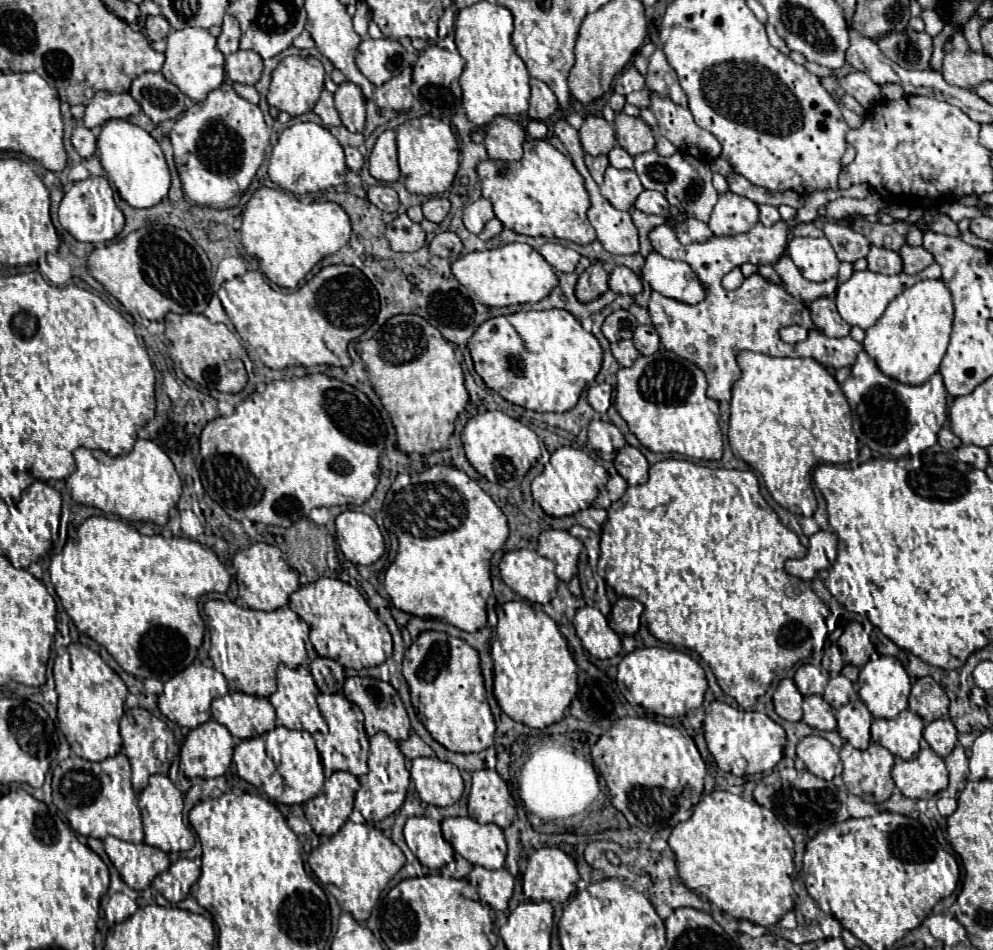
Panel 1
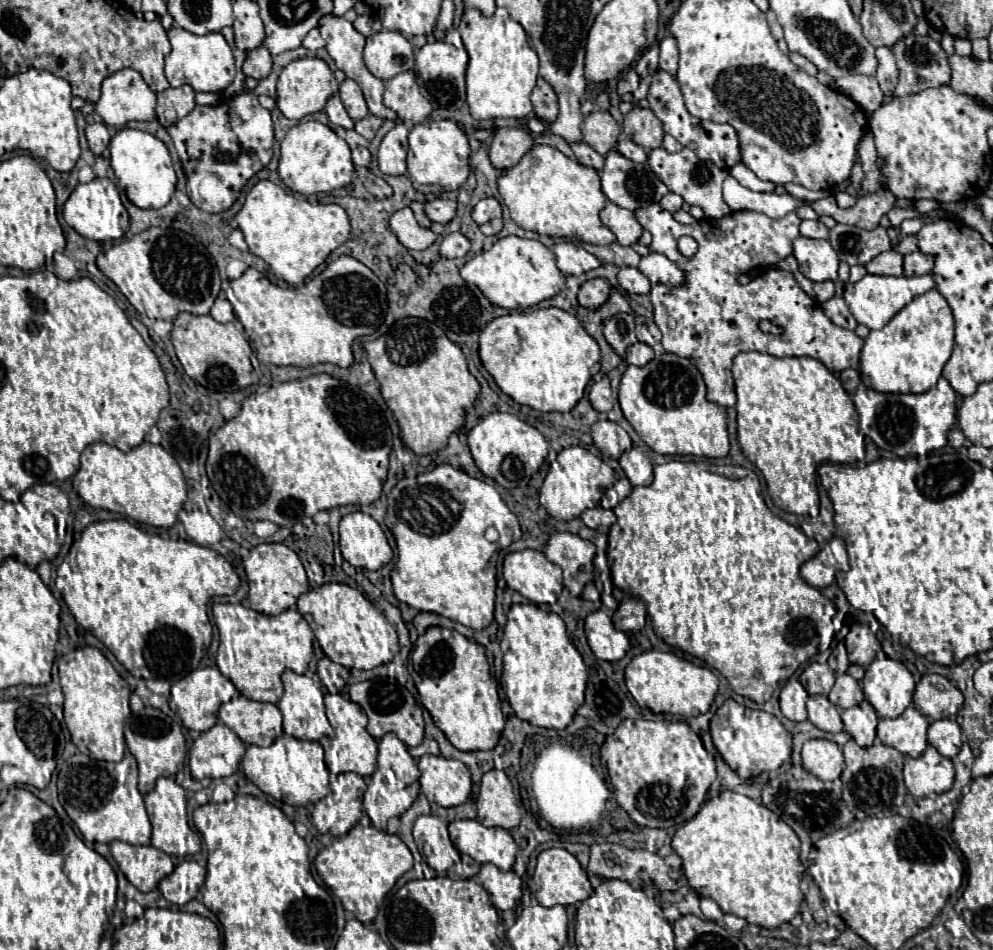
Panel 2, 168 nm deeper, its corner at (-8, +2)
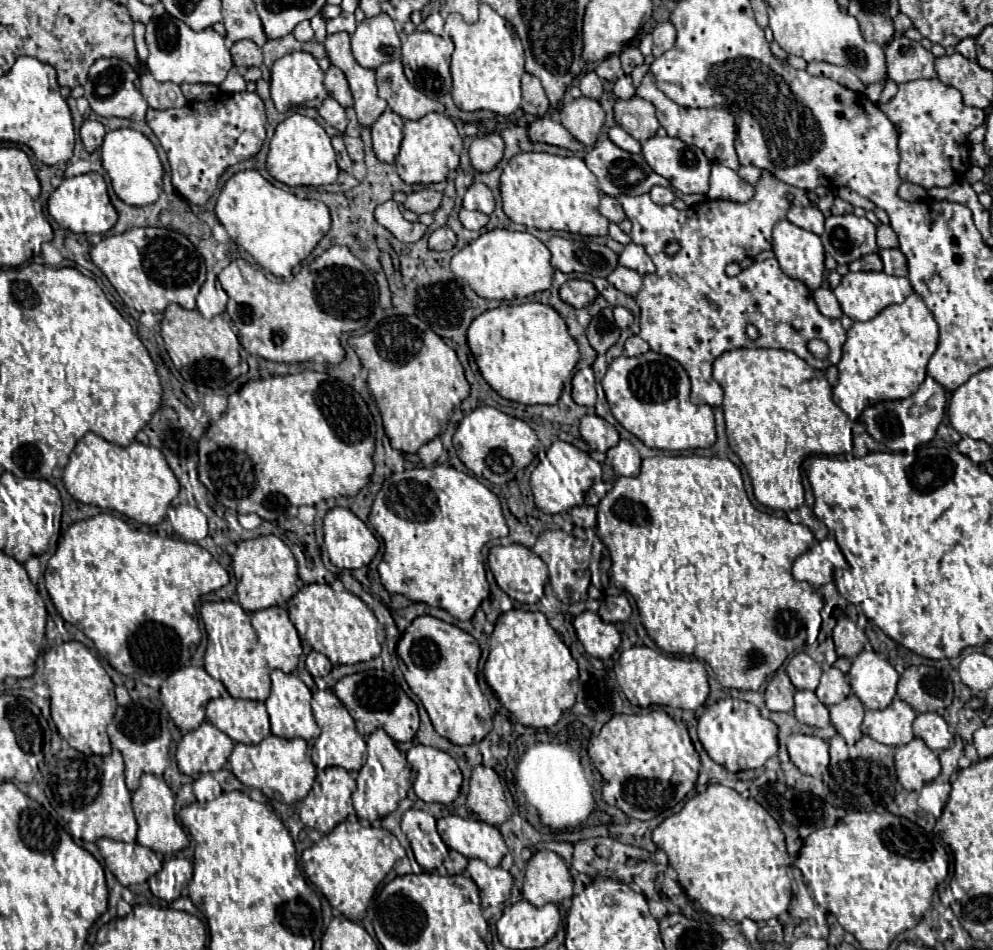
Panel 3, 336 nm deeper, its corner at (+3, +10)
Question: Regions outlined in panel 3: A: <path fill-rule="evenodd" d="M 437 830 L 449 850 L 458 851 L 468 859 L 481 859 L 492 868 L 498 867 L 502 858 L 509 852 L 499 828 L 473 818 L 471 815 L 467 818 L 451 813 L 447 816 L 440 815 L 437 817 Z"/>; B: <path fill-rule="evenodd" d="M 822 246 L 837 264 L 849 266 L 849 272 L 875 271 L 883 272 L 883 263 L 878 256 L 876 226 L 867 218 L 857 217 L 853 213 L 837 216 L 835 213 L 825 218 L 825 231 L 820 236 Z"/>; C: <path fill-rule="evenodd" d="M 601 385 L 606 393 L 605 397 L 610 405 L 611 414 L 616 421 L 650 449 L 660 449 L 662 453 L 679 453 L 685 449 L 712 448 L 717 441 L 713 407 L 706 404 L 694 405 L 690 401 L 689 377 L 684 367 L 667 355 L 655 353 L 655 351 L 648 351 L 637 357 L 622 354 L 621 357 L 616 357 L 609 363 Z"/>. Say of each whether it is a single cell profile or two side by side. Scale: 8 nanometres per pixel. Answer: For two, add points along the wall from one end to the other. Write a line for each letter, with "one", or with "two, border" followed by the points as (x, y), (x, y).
A: one
B: two, border (877, 252), (864, 254), (849, 265)
C: one

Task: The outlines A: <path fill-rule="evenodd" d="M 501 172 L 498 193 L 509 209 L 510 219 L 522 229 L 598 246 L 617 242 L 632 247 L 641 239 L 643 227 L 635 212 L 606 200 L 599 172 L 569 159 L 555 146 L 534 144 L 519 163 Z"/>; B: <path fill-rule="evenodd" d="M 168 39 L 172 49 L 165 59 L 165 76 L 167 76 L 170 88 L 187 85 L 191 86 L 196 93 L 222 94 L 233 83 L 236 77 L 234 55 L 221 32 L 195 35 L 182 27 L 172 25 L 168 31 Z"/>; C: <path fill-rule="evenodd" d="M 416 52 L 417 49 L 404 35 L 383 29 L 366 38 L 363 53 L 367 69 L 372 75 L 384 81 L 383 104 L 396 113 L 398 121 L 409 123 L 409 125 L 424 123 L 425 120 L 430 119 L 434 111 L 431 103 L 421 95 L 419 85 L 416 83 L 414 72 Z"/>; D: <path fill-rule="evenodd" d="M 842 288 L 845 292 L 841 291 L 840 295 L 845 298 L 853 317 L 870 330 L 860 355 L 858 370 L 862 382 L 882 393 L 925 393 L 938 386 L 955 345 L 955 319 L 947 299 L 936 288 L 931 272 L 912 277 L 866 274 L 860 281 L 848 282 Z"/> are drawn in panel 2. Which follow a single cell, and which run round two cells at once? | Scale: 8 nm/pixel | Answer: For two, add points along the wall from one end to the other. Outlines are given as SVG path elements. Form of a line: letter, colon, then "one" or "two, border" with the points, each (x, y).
A: two, border (606, 200), (598, 212), (598, 216), (615, 237), (616, 241)
B: one
C: two, border (413, 70), (398, 72), (384, 82)
D: two, border (935, 288), (929, 288), (915, 296), (881, 328), (870, 330)

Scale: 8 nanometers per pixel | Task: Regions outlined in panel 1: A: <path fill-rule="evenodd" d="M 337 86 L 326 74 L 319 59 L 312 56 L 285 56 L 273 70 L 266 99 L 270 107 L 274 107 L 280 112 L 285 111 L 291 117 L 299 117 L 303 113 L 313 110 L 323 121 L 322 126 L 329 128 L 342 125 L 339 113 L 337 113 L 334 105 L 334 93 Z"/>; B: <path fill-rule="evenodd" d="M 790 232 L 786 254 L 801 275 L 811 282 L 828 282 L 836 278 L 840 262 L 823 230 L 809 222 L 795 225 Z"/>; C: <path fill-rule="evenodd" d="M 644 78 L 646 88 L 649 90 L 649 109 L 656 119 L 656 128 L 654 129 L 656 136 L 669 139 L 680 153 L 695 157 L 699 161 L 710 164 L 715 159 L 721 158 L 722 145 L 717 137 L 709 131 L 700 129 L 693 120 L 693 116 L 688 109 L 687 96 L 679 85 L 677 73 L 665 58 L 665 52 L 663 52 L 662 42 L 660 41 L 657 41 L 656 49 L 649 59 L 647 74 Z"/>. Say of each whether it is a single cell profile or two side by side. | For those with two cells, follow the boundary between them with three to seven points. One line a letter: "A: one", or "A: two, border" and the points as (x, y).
A: two, border (327, 75), (323, 80), (323, 89), (313, 109)
B: two, border (791, 236), (808, 236), (824, 236)
C: two, border (649, 90), (653, 89), (663, 96), (667, 96), (682, 106), (687, 107)

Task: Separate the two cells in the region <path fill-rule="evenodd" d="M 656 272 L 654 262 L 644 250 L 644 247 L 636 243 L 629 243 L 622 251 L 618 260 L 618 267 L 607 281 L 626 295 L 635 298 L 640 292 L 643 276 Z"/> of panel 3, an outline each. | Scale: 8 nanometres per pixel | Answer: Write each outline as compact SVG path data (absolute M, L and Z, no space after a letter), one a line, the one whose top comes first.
M633 242L625 246L619 256L618 264L638 272L641 276L656 272L656 266L644 247Z
M618 264L613 273L608 275L607 281L609 281L610 285L616 287L618 291L635 298L640 292L643 276L632 269Z

